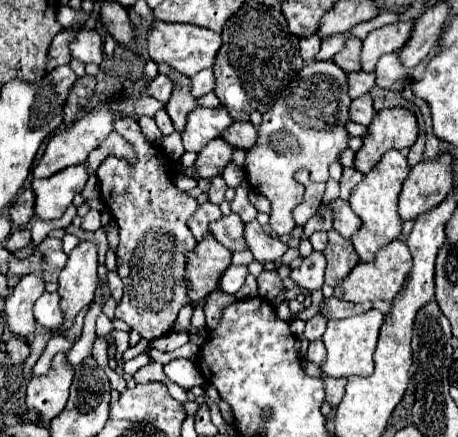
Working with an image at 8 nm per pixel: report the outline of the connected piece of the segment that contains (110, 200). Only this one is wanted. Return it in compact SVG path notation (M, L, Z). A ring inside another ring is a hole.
M132 116L114 122L114 130L124 136L138 152L138 164L130 166L116 156L108 156L98 168L102 200L120 226L120 246L116 250L118 274L124 282L124 298L116 306L116 318L124 320L142 338L152 340L170 332L180 308L192 304L186 282L186 254L198 244L190 234L188 220L198 210L196 198L182 192L170 172L174 162L162 154L142 134Z

